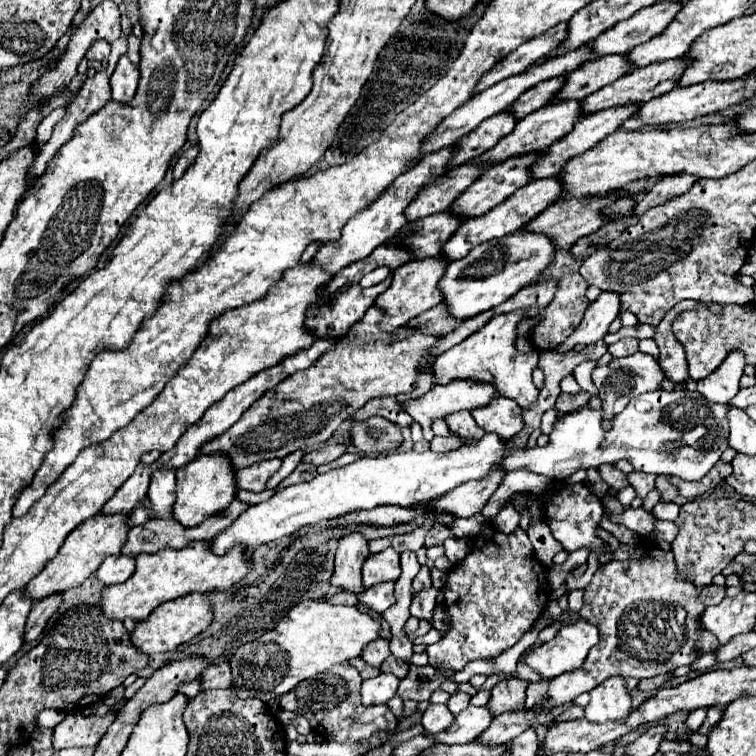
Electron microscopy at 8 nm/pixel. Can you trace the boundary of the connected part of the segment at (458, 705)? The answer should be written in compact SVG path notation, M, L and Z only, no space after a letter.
M457 691L455 695L451 695L447 707L449 707L449 711L451 711L453 715L457 715L457 713L461 713L463 709L467 709L469 703L471 703L471 695L467 695L467 693L463 693L463 691Z

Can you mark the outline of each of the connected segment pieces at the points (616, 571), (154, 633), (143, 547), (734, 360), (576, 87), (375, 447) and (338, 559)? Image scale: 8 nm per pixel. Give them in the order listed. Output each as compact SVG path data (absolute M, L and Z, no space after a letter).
M655 543L645 545L645 555L637 561L611 561L599 567L585 587L585 603L579 611L581 617L591 619L599 627L599 643L577 671L567 671L551 681L551 705L571 703L577 695L595 689L615 675L635 679L655 677L689 665L707 651L715 651L719 643L701 629L699 617L723 597L725 587L711 585L695 591L689 581L679 579L673 553L663 551Z
M189 593L185 597L167 601L163 605L159 605L149 619L145 619L143 623L137 623L135 631L131 633L131 639L135 641L137 649L153 655L153 653L165 653L165 651L173 651L177 649L181 643L191 641L195 635L199 635L201 631L205 631L213 621L213 603L209 599L207 593Z
M233 501L225 511L209 517L207 521L203 521L201 525L197 527L185 527L173 519L151 519L143 525L137 525L137 527L131 527L129 529L129 535L127 535L127 547L123 547L121 555L127 555L127 557L137 557L141 553L157 553L161 549L183 549L195 541L211 541L223 527L231 525L235 521L235 515L239 515L239 511L245 511L249 505L241 503L241 501Z
M729 351L725 361L705 379L697 381L697 391L715 403L731 401L739 391L739 381L743 377L745 367L745 353L743 351Z
M601 55L593 61L583 63L583 67L575 69L571 75L567 75L567 87L553 99L585 99L587 95L599 91L601 87L617 81L619 77L627 75L631 71L631 61L627 55Z
M371 417L351 427L351 439L361 453L377 455L377 453L395 451L403 443L403 433L389 419Z
M353 531L339 539L339 549L335 555L335 573L331 577L333 585L339 585L347 591L359 593L361 585L361 565L369 557L369 541Z

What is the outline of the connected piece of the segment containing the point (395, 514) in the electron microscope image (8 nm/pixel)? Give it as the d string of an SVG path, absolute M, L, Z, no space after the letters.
M375 507L371 511L357 511L351 515L345 515L343 519L337 519L329 525L341 525L341 523L371 523L371 525L399 525L405 521L411 521L415 517L415 507Z

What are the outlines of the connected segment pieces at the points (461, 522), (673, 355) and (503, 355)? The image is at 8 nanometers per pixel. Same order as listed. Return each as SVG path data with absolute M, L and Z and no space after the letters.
M476 513L473 517L469 518L456 518L449 526L449 530L456 538L471 538L477 536L486 519L481 513Z
M683 301L679 305L675 305L665 317L663 321L657 325L657 331L655 331L655 341L659 345L659 363L663 363L663 369L667 371L667 377L673 381L673 383L679 383L679 385L687 385L689 383L689 367L687 367L687 359L685 359L685 351L683 347L677 343L673 331L671 331L671 323L673 319L685 311L685 309L691 309L695 307L697 303L695 301Z
M525 311L495 315L483 329L463 339L457 347L451 347L451 351L441 353L433 363L437 383L449 383L451 379L479 379L495 383L495 387L499 387L499 395L517 401L523 409L531 407L539 395L539 389L531 381L531 371L537 367L539 356L517 351L517 325L523 319Z

